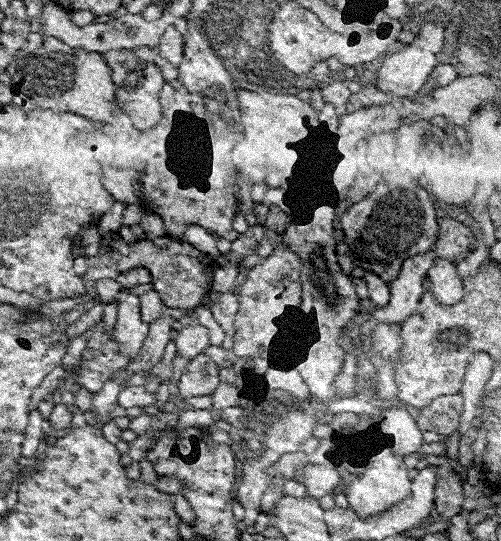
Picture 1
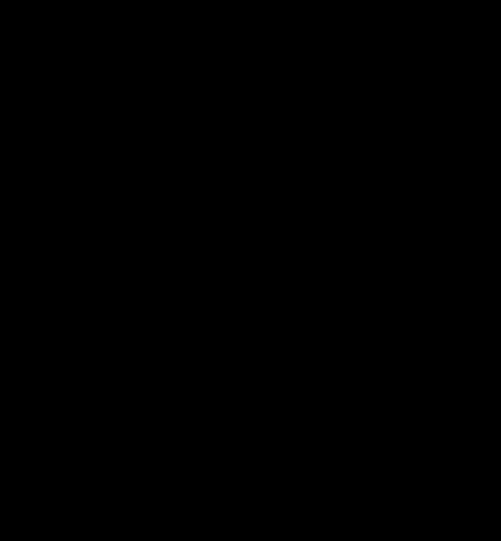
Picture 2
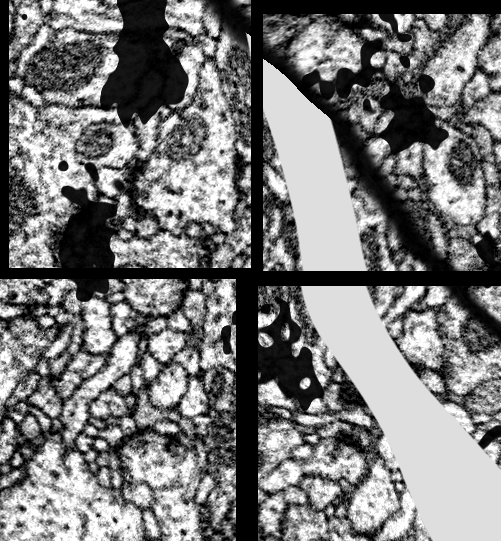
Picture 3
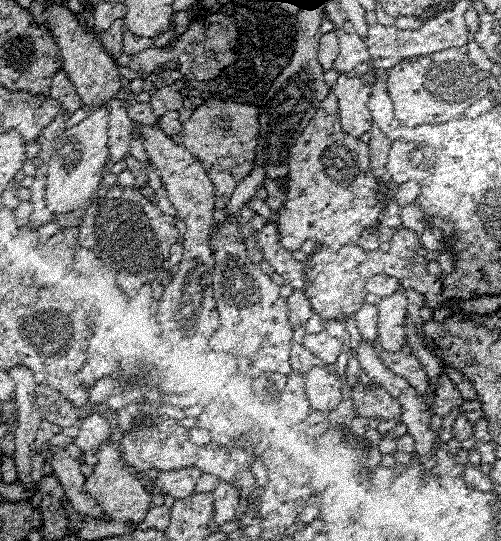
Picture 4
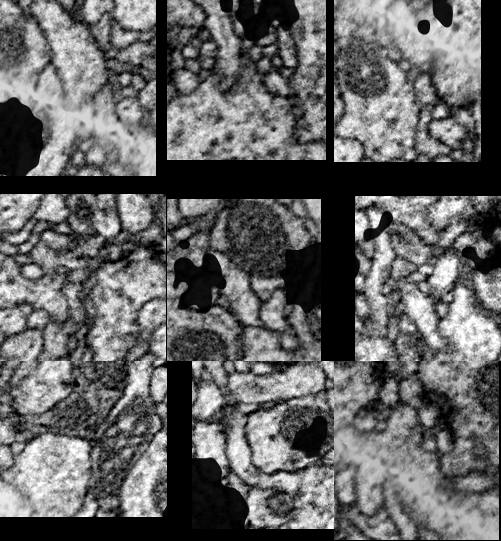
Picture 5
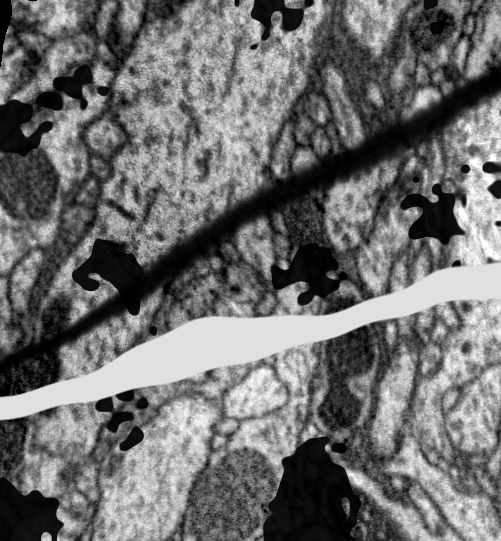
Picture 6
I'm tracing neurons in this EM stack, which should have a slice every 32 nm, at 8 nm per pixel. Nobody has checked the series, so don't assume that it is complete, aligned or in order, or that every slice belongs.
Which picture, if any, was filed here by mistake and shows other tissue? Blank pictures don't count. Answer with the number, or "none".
6

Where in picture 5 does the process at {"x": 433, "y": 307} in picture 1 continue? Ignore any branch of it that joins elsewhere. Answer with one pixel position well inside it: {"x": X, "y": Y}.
{"x": 195, "y": 352}

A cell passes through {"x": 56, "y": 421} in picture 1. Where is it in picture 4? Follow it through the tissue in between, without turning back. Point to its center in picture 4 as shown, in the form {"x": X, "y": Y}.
{"x": 461, "y": 429}

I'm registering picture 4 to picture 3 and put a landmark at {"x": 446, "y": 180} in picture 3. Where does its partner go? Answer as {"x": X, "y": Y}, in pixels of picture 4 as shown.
{"x": 83, "y": 170}

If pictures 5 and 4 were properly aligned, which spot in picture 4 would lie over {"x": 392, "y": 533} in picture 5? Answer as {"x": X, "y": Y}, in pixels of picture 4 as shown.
{"x": 415, "y": 368}

